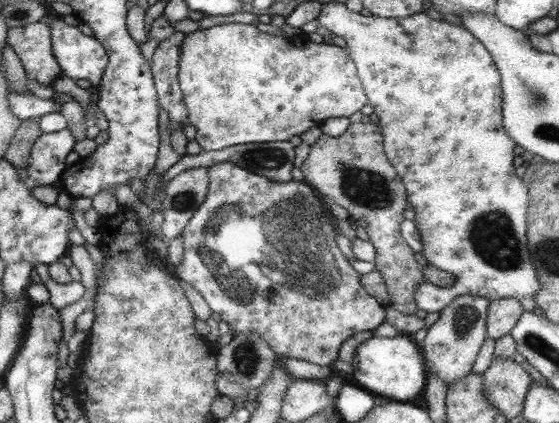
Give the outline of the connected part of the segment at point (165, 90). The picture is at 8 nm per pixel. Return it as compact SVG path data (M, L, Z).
M175 31L169 39L158 42L150 60L158 102L166 111L171 123L184 123L188 116L177 80L177 61L180 55L180 43L184 37L184 34Z

